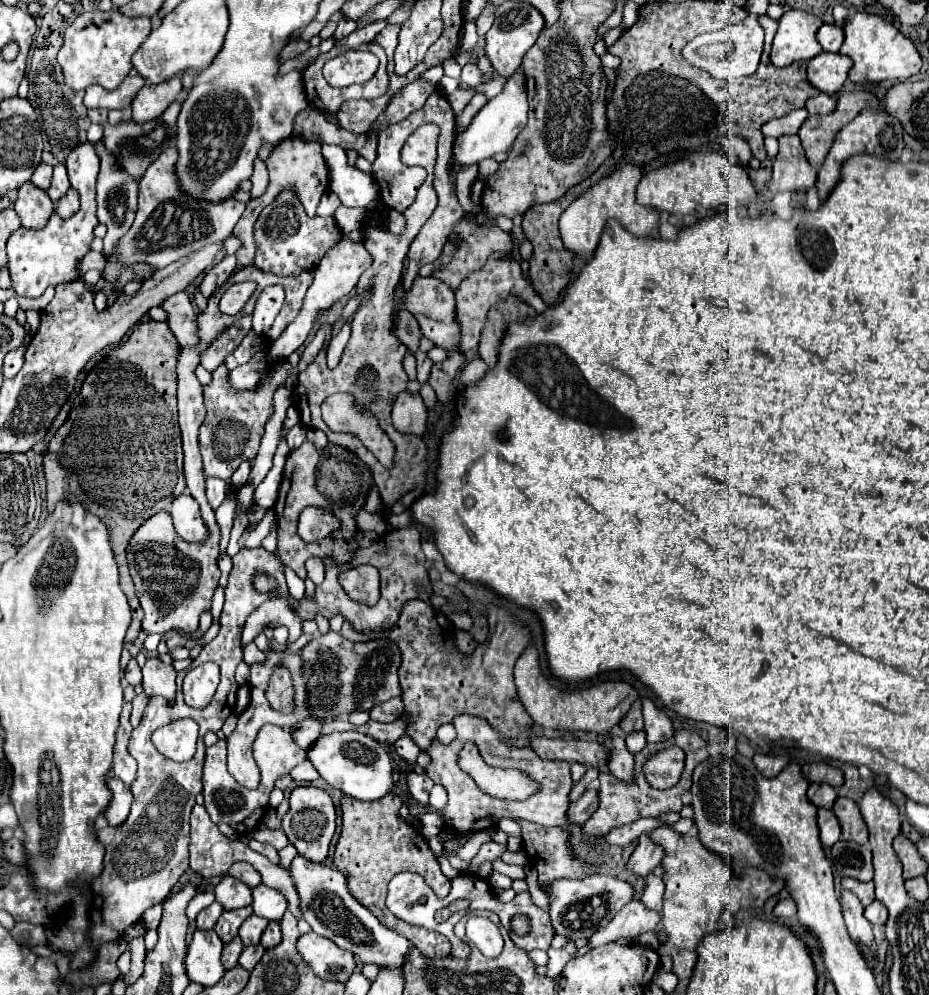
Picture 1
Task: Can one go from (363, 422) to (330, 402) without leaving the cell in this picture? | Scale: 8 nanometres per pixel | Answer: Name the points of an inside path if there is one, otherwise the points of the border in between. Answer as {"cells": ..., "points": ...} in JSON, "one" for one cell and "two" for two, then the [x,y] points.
{"cells":"one","points":[[346,414]]}

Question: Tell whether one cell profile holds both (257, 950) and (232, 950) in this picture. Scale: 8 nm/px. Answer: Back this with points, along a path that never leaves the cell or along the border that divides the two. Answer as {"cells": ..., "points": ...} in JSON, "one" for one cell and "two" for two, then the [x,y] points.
{"cells":"two","points":[[238,964],[239,957],[241,956],[244,947]]}

